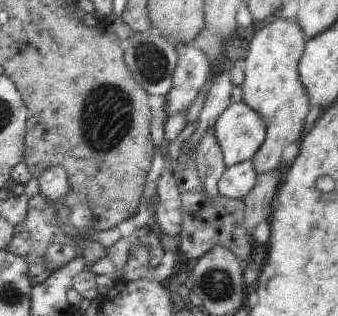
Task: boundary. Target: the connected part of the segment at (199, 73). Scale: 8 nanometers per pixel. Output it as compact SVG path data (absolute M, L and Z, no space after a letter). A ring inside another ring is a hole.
M178 43L179 59L173 72L173 87L165 96L164 108L169 119L178 113L184 113L198 98L200 90L210 80L210 70L206 55L197 44Z

